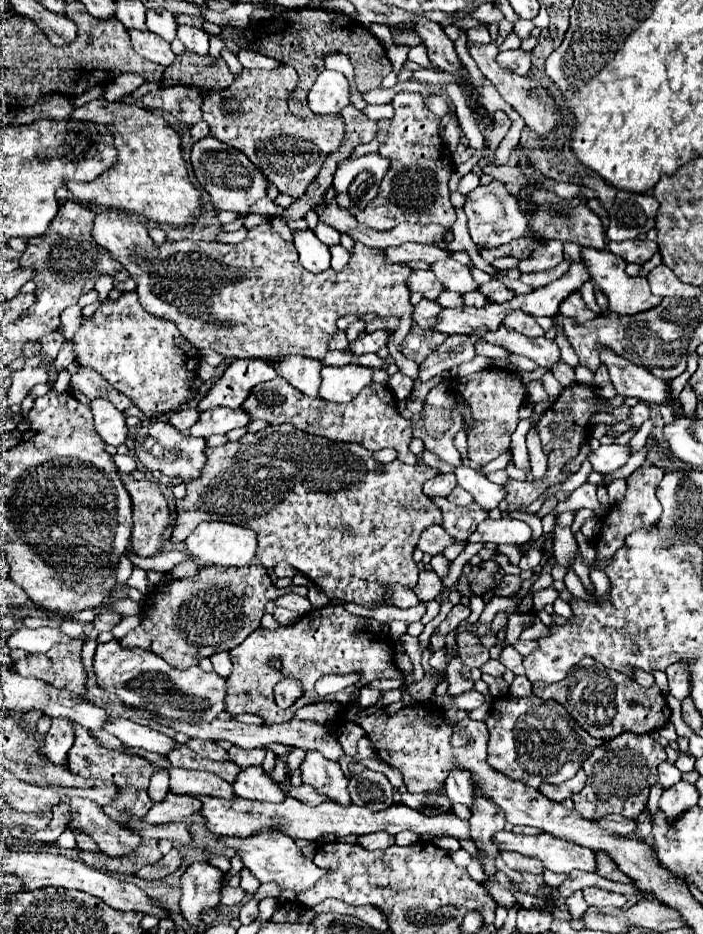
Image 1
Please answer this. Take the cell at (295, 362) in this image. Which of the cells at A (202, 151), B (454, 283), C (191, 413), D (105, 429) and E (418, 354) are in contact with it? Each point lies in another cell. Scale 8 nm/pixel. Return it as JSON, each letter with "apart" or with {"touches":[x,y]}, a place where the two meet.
{"A":"apart","B":"apart","C":"apart","D":"apart","E":"apart"}

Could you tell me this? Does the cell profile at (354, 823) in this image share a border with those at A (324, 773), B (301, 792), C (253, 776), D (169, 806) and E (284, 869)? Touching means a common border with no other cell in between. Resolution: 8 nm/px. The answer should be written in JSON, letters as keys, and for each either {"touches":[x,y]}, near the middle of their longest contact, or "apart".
{"A":{"touches":[340,802]},"B":{"touches":[305,802]},"C":{"touches":[262,801]},"D":{"touches":[201,802]},"E":{"touches":[242,836]}}

